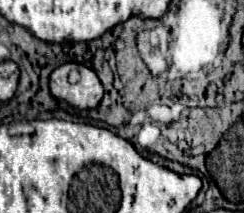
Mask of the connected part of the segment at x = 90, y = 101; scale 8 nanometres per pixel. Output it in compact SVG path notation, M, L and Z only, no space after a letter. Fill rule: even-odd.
M63 64L57 70L53 70L49 88L56 100L67 102L79 110L93 109L103 98L103 86L101 86L97 74L93 70L89 70L85 66L77 66L77 64ZM73 68L77 68L81 74L77 84L69 82L69 72Z

